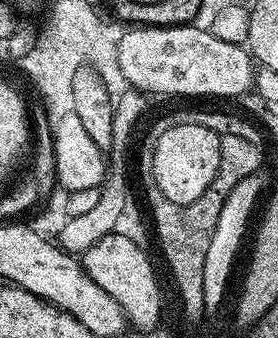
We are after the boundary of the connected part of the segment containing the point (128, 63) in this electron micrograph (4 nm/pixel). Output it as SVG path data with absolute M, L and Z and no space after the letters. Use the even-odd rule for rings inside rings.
M196 24L129 28L118 37L117 63L121 78L146 96L187 94L233 98L254 87L255 59L249 50L239 43L219 40L211 30L201 30Z

